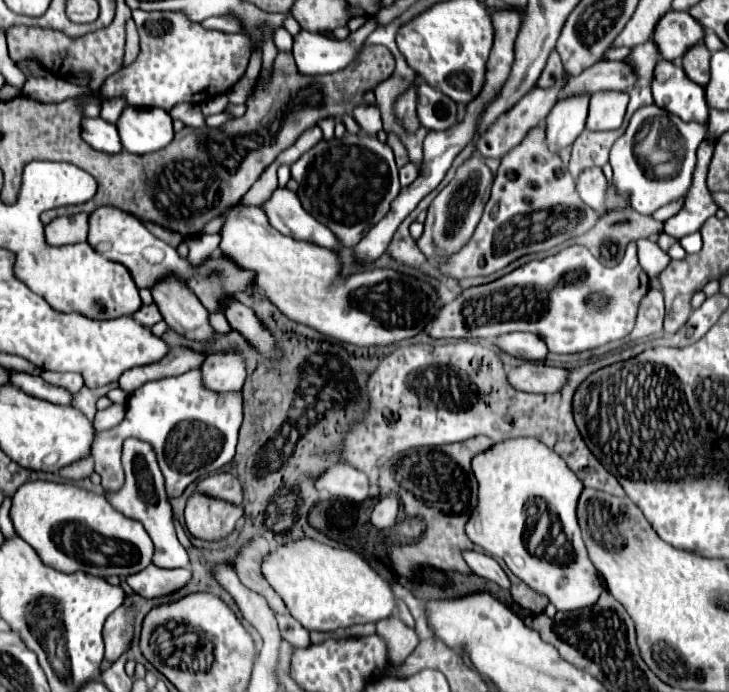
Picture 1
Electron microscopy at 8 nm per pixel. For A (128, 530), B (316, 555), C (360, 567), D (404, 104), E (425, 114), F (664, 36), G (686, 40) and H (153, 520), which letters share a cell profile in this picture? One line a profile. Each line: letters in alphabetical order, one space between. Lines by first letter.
A
B C
D
E
F G
H

